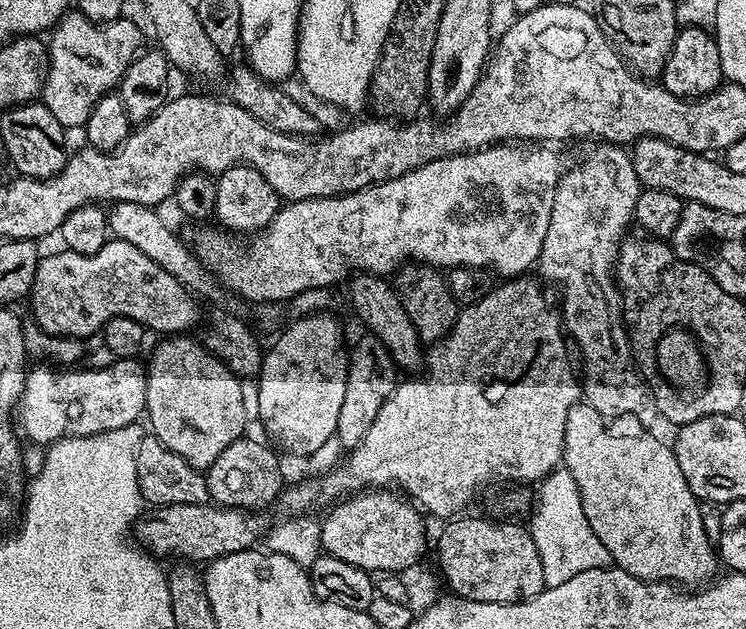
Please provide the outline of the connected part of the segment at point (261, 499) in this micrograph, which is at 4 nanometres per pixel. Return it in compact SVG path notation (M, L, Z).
M241 438L226 446L226 450L222 450L222 454L218 454L216 461L206 469L208 494L215 503L226 508L264 510L267 504L277 503L286 484L284 472L280 469L281 457L263 439L248 439Z

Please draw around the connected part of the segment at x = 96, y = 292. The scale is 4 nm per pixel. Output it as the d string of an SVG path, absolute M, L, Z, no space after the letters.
M109 239L93 256L59 251L41 255L30 293L30 316L43 332L89 338L114 318L134 318L149 333L188 334L200 320L197 297L130 242Z

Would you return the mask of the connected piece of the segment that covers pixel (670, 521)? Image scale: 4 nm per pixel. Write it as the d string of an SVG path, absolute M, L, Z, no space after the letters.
M586 402L575 404L566 414L563 467L567 468L569 474L574 478L574 482L578 482L578 494L582 498L582 510L586 510L586 522L590 522L590 530L594 530L594 534L598 534L598 542L602 542L602 546L606 546L606 550L610 550L612 564L615 567L626 570L643 580L662 580L677 586L707 585L717 575L718 555L714 541L709 538L702 526L701 501L697 500L696 495L690 490L690 486L686 482L686 474L682 474L682 470L678 466L675 451L669 445L667 448L654 433L647 432L644 428L647 427L633 417L617 416L609 422L598 414L598 410L594 410L594 406L590 406Z

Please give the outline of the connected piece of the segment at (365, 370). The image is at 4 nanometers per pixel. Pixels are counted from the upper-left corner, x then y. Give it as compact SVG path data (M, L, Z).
M364 334L356 345L351 345L346 378L346 398L342 398L342 410L338 410L338 426L335 435L341 449L351 450L362 442L366 430L370 430L370 422L374 422L378 410L382 410L382 402L390 398L397 383L396 363L392 361L390 350L386 350L386 346L378 337Z

